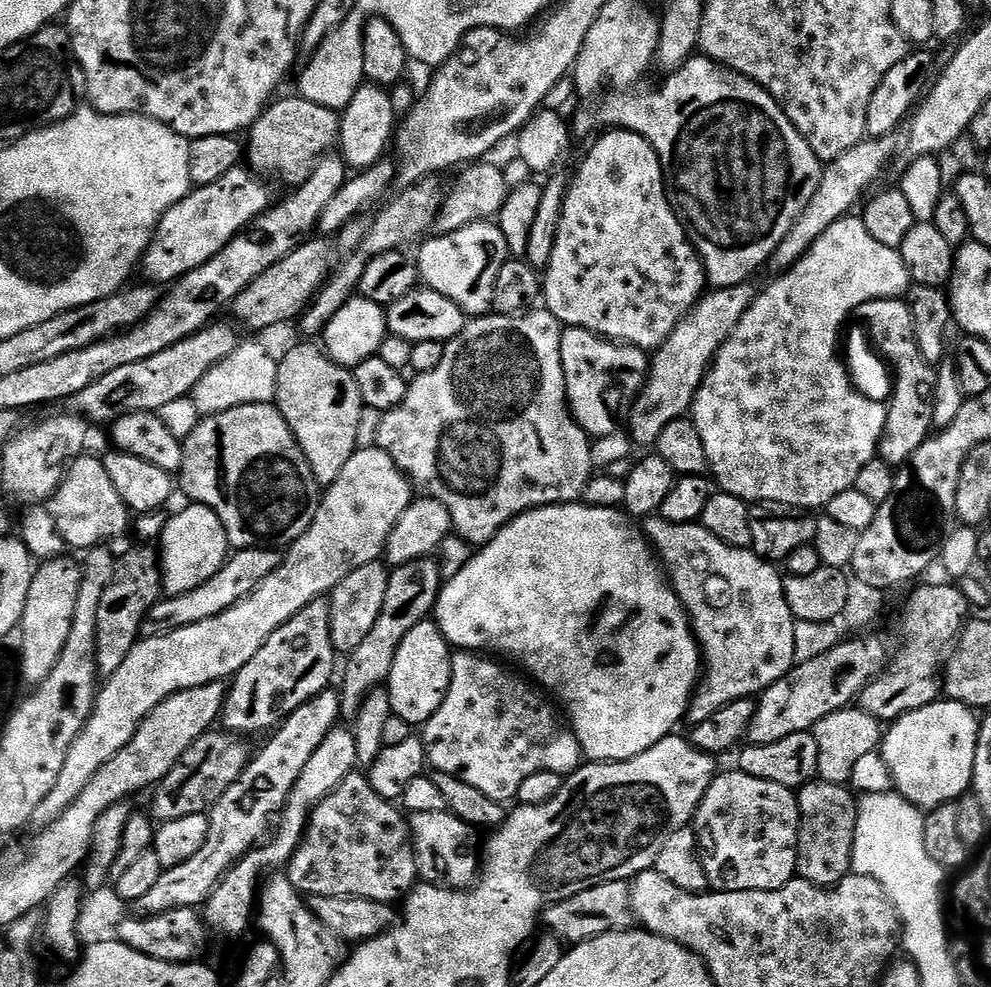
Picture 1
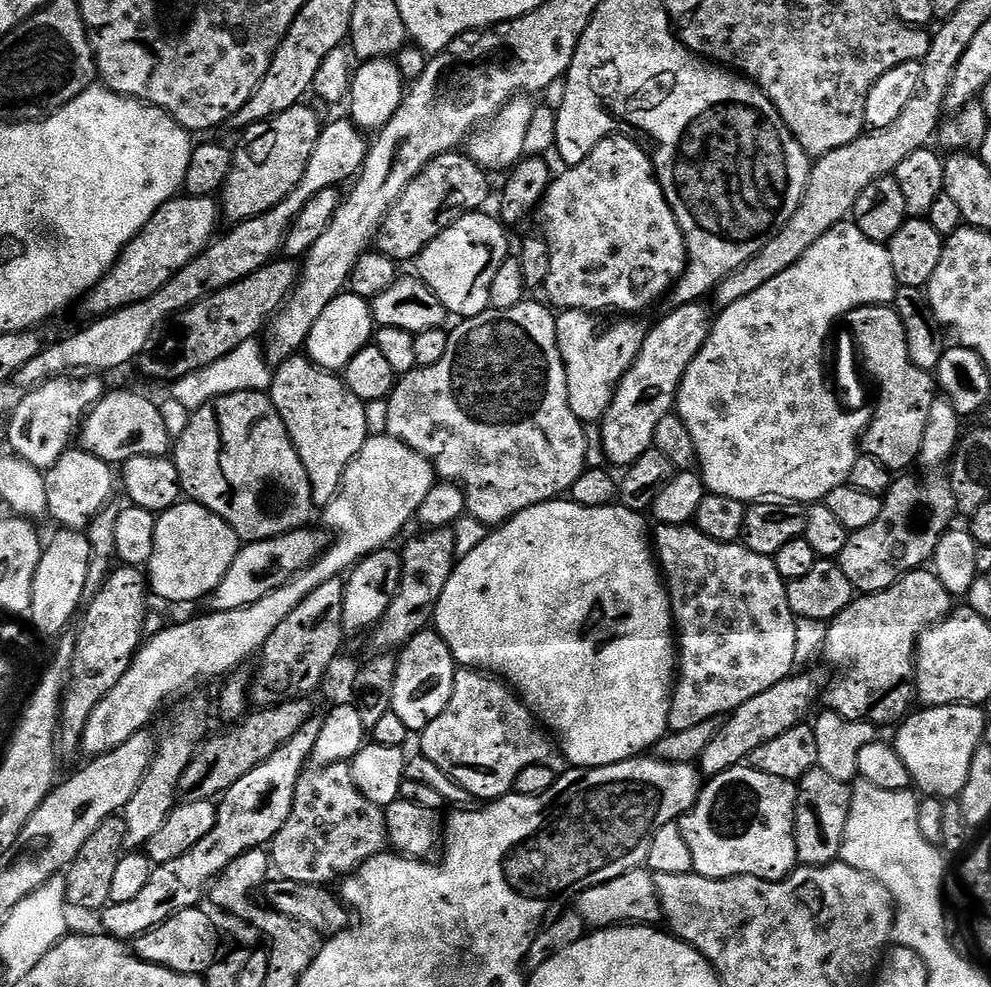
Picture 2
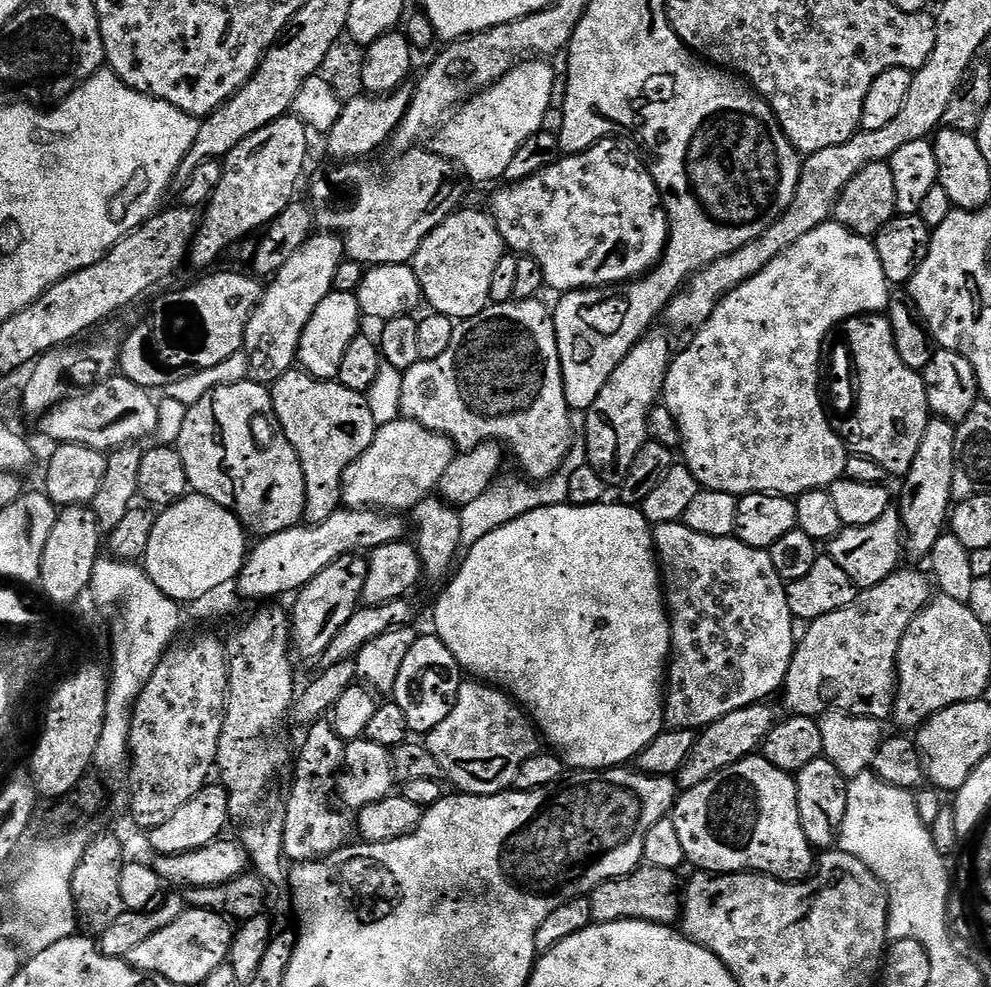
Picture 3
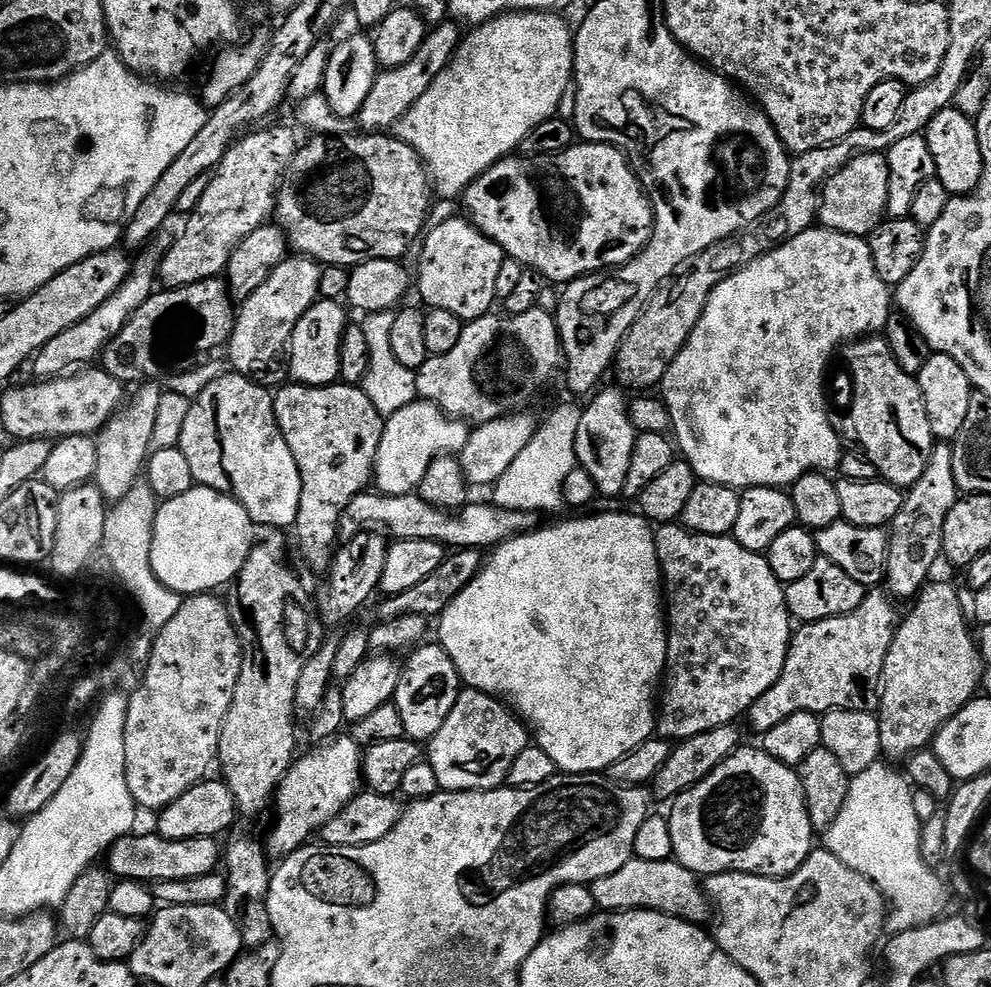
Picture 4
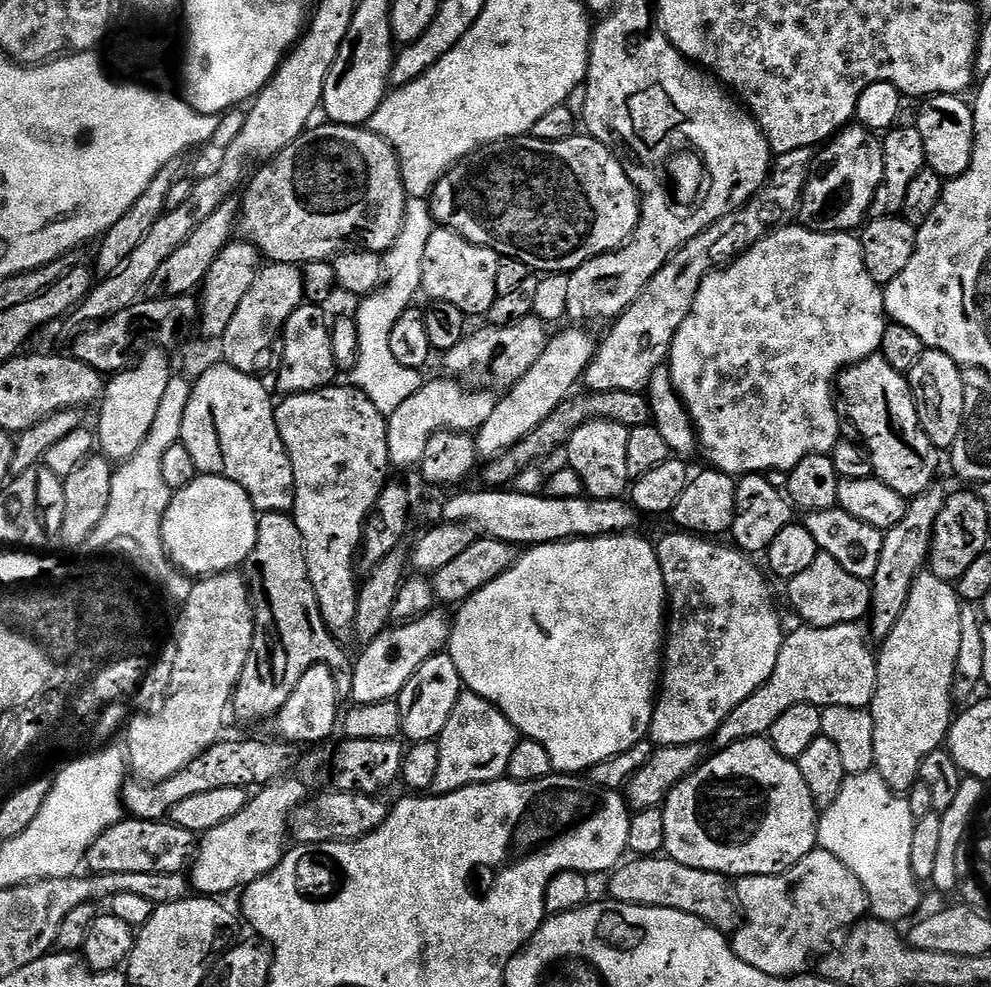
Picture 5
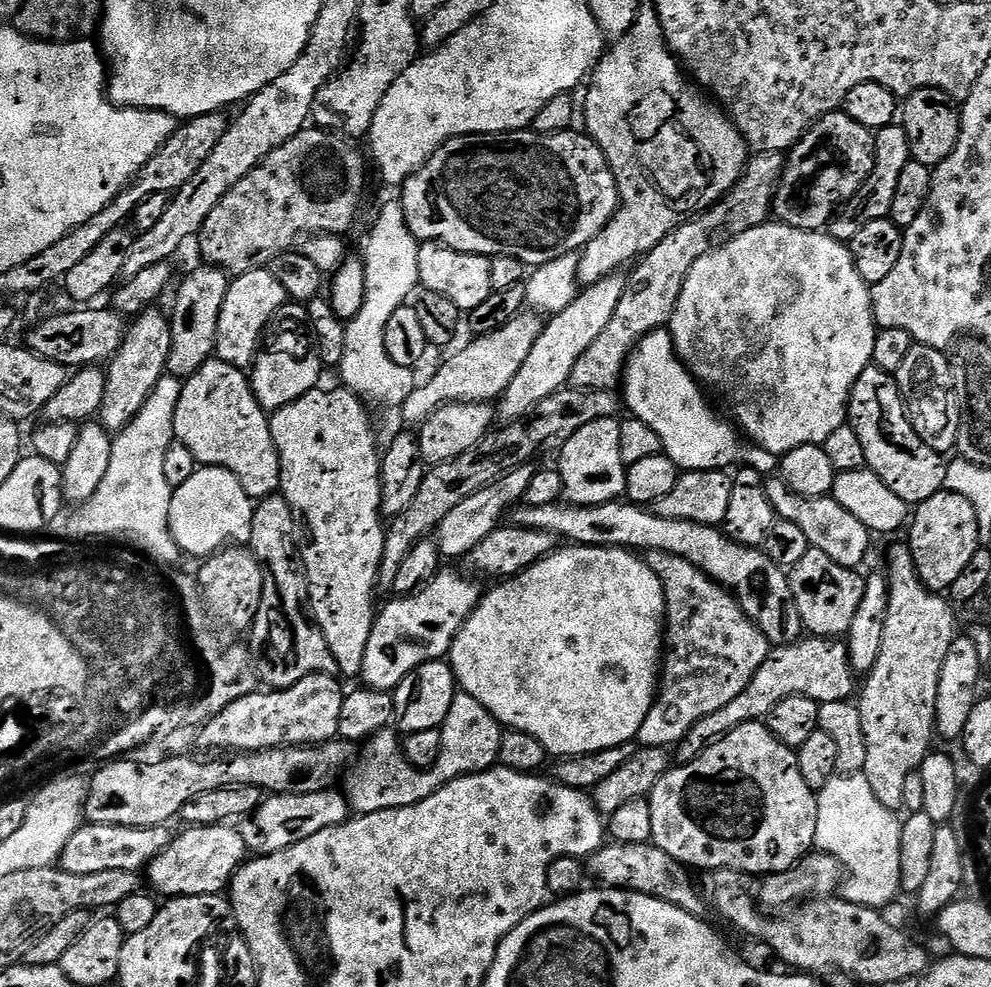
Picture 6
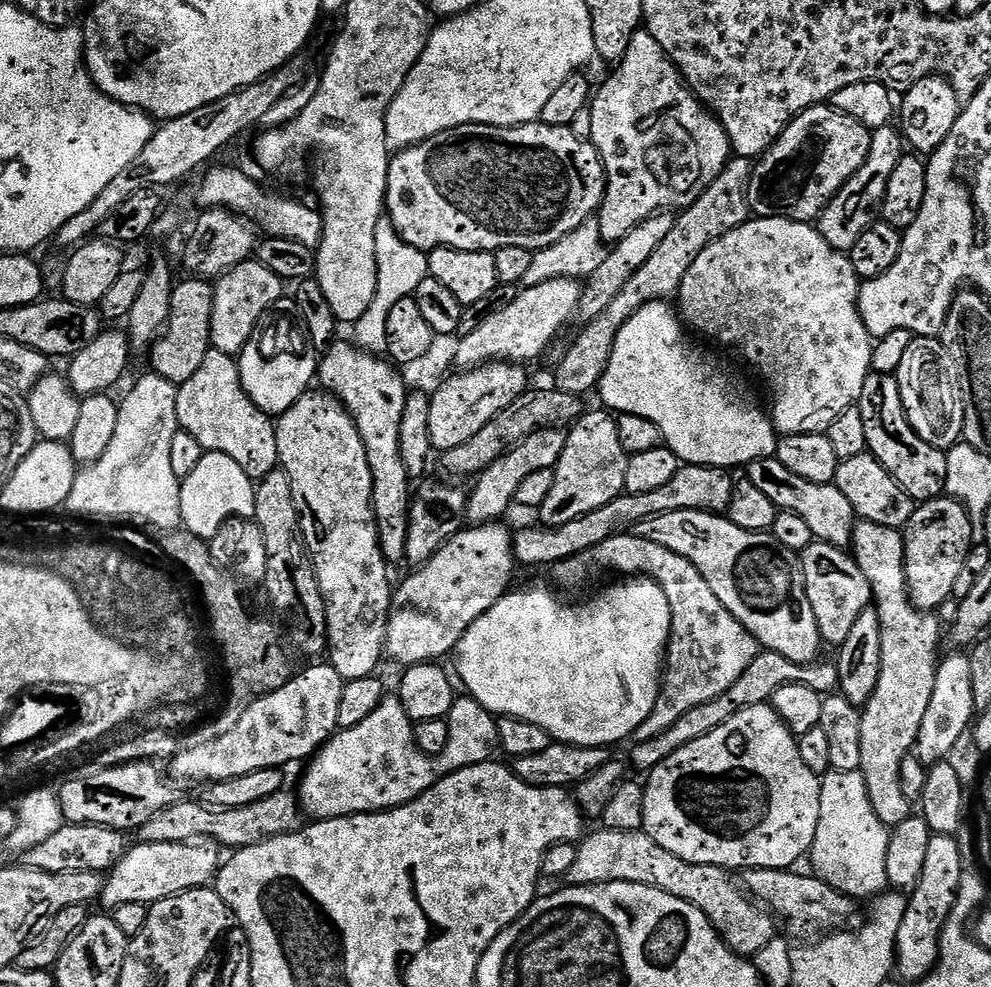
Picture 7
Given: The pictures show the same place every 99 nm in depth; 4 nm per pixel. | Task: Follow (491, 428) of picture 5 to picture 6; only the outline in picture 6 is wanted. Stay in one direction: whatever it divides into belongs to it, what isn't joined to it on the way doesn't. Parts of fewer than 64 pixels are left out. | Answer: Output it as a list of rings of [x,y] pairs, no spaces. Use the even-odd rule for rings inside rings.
[[[619,271],[610,274],[605,280],[581,287],[570,306],[545,323],[538,342],[534,342],[534,350],[530,350],[526,362],[522,362],[518,374],[514,374],[514,382],[510,382],[504,395],[499,397],[498,412],[505,416],[505,421],[511,422],[527,416],[538,406],[538,402],[542,402],[542,398],[550,398],[550,394],[559,392],[568,384],[570,370],[574,370],[578,358],[586,354],[598,334],[606,330],[610,318],[614,318],[614,310],[618,310],[618,302],[622,302],[627,285],[628,276]]]

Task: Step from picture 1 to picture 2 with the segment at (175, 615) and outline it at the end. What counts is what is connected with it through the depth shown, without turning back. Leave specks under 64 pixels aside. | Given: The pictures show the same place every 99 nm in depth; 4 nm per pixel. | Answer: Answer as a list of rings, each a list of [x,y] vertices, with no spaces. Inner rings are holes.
[[[305,526],[282,534],[278,538],[253,540],[245,543],[234,558],[230,570],[226,570],[226,578],[222,578],[222,582],[218,582],[216,591],[212,593],[210,597],[211,611],[229,612],[245,608],[258,602],[258,598],[262,598],[267,592],[281,588],[290,577],[297,576],[313,560],[320,559],[320,554],[326,547],[325,533],[320,532],[315,532],[312,526]]]

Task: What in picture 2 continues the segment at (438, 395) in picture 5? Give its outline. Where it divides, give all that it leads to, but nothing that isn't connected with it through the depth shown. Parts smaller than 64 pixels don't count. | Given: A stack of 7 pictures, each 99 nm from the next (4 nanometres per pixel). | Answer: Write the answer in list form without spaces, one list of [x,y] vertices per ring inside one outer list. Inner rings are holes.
[[[369,435],[362,450],[348,463],[344,471],[344,477],[340,483],[340,489],[336,497],[322,509],[324,516],[323,527],[336,537],[331,537],[330,543],[320,554],[320,559],[313,560],[307,568],[301,570],[297,576],[292,576],[281,588],[275,588],[273,592],[267,592],[258,602],[254,602],[245,608],[230,610],[229,612],[209,611],[208,616],[196,616],[193,620],[184,620],[181,624],[170,623],[164,626],[156,635],[149,635],[140,645],[140,649],[132,657],[132,665],[122,674],[113,690],[106,694],[106,698],[99,702],[91,714],[85,719],[84,730],[80,732],[80,747],[87,753],[87,757],[101,756],[108,753],[122,742],[130,742],[134,734],[145,731],[148,724],[156,716],[156,711],[167,702],[171,696],[179,694],[183,688],[188,688],[199,676],[220,676],[224,678],[233,670],[241,667],[240,663],[250,656],[255,657],[263,649],[265,642],[278,630],[278,626],[306,598],[306,594],[314,594],[322,582],[330,582],[343,577],[345,573],[356,567],[365,556],[376,552],[380,548],[387,548],[393,542],[392,539],[407,526],[413,523],[416,511],[422,506],[426,494],[438,482],[436,469],[422,454],[418,454],[410,446],[406,446],[398,438],[390,435]]]

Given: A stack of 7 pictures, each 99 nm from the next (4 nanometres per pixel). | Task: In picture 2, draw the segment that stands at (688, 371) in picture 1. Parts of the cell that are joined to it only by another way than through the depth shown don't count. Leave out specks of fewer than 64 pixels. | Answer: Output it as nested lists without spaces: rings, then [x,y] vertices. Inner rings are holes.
[[[700,302],[677,304],[671,309],[673,312],[666,313],[653,328],[647,329],[638,358],[632,363],[628,373],[621,378],[620,383],[616,385],[614,398],[606,410],[604,419],[598,424],[600,444],[604,447],[605,454],[608,455],[609,465],[617,464],[617,469],[623,470],[638,458],[642,458],[642,454],[646,454],[646,450],[652,447],[654,426],[658,426],[658,422],[662,422],[662,418],[666,418],[675,409],[676,392],[680,389],[682,378],[690,362],[694,362],[698,350],[702,350],[710,331],[710,315],[708,316],[704,306]]]

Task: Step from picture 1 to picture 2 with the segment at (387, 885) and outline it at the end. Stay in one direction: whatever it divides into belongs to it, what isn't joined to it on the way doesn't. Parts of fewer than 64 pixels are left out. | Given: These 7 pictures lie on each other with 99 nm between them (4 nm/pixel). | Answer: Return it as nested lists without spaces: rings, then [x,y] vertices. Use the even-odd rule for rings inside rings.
[[[351,763],[309,766],[298,778],[298,786],[294,790],[294,806],[290,810],[290,818],[286,818],[286,826],[282,826],[282,830],[278,830],[278,834],[272,839],[271,867],[275,871],[277,868],[280,871],[279,875],[290,882],[321,886],[335,885],[355,872],[361,864],[381,855],[389,847],[388,827],[384,821],[384,813],[385,809],[370,802],[370,798],[366,798],[358,790],[352,777]]]

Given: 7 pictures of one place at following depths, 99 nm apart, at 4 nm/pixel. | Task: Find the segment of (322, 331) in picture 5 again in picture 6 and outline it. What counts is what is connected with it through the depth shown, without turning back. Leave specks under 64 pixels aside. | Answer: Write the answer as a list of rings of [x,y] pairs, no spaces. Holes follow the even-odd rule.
[[[288,316],[284,320],[284,332],[292,336],[289,340],[276,340],[272,344],[272,349],[261,351],[257,355],[255,364],[250,369],[250,383],[252,393],[256,395],[256,400],[269,413],[274,413],[282,406],[302,398],[302,394],[312,391],[321,383],[320,368],[320,344],[315,338],[308,338],[308,341],[299,340],[298,337],[306,332],[306,324],[303,319],[295,320]]]

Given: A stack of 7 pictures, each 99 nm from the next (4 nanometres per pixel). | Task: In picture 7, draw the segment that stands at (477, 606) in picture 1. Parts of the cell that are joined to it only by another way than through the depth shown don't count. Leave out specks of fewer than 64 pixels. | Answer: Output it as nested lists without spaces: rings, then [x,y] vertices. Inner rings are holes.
[[[628,578],[623,582],[625,584],[616,584],[613,588],[608,588],[605,592],[600,592],[597,594],[593,600],[588,600],[585,604],[563,604],[558,597],[552,592],[547,592],[544,588],[524,588],[521,592],[516,592],[517,590],[509,591],[507,596],[503,596],[497,604],[490,610],[486,610],[486,614],[482,614],[482,618],[478,618],[472,625],[466,630],[466,634],[462,639],[456,644],[454,649],[454,657],[456,656],[456,672],[455,675],[458,677],[460,675],[460,680],[462,683],[468,687],[468,692],[475,703],[480,704],[488,712],[495,714],[497,717],[502,716],[513,716],[518,718],[522,722],[534,722],[534,726],[542,726],[542,730],[546,730],[546,734],[550,734],[553,741],[562,744],[577,744],[578,746],[613,746],[619,740],[624,740],[629,736],[629,738],[635,737],[638,726],[642,726],[642,722],[646,722],[646,718],[654,710],[656,705],[656,699],[660,697],[660,686],[662,683],[662,673],[666,667],[666,653],[668,650],[668,639],[672,637],[672,615],[670,614],[670,602],[666,598],[666,594],[662,590],[662,586],[655,583],[651,579],[645,578]]]

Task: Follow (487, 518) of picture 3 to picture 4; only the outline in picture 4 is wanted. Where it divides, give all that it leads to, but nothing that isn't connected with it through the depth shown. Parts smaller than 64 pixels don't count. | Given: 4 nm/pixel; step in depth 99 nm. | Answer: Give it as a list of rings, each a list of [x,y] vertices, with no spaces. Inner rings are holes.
[[[560,404],[537,427],[534,438],[514,458],[514,463],[491,485],[491,503],[497,508],[518,510],[519,512],[556,512],[565,507],[564,483],[570,470],[578,467],[576,463],[576,439],[578,438],[578,422],[582,422],[581,405]]]

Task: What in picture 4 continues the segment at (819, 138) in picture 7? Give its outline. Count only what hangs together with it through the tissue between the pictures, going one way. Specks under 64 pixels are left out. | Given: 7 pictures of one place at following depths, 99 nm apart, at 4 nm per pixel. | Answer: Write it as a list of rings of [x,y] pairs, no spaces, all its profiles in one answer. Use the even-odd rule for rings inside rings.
[[[883,152],[859,153],[824,182],[824,190],[820,194],[819,223],[835,232],[867,238],[886,219],[886,194],[889,190],[887,155]]]

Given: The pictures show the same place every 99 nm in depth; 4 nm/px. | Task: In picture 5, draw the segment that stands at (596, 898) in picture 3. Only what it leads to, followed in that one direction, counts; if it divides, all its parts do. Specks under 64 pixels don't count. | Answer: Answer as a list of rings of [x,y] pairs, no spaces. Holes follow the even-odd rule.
[[[657,854],[632,858],[621,863],[607,880],[607,895],[618,902],[682,910],[725,934],[735,932],[740,926],[742,913],[736,902],[733,885],[729,877],[720,872],[682,866],[682,862],[674,862],[668,859],[667,855]]]

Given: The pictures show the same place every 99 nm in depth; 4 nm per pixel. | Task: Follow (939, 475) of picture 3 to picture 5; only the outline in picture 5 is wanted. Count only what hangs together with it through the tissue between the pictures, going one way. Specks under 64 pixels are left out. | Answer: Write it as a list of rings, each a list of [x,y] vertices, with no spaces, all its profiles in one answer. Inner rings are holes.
[[[939,486],[925,490],[921,496],[913,496],[908,500],[906,518],[898,522],[898,526],[884,532],[882,554],[878,554],[878,570],[874,570],[870,581],[872,586],[872,605],[870,607],[870,632],[877,641],[883,642],[888,632],[894,630],[894,622],[902,616],[906,608],[906,598],[910,594],[910,586],[914,578],[925,567],[928,550],[932,545],[932,527],[946,499],[946,492]]]

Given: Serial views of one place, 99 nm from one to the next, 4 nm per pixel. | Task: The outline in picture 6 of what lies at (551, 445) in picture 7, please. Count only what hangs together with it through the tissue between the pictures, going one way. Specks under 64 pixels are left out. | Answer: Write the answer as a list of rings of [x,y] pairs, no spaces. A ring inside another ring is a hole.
[[[531,467],[515,468],[513,472],[508,472],[502,478],[495,480],[493,484],[487,484],[482,490],[470,494],[470,498],[458,502],[458,506],[454,506],[454,510],[450,510],[446,518],[442,518],[442,522],[436,527],[434,533],[436,545],[440,547],[441,557],[467,557],[468,553],[474,550],[474,546],[478,546],[482,538],[486,538],[486,534],[501,527],[503,520],[500,519],[507,514],[508,508],[510,512],[523,501],[526,486],[530,486],[532,474]]]

